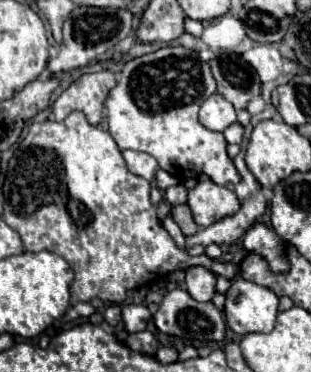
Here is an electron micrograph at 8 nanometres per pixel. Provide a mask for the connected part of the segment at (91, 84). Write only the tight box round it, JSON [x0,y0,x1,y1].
[52,70,116,124]

